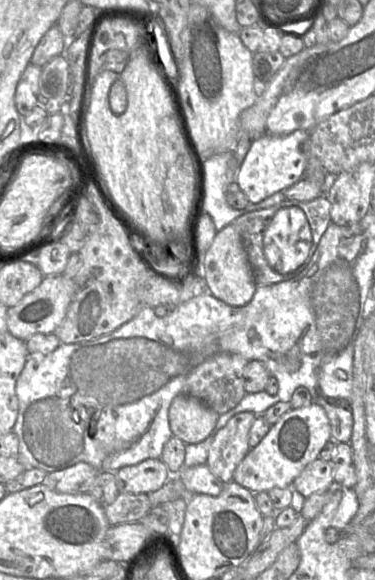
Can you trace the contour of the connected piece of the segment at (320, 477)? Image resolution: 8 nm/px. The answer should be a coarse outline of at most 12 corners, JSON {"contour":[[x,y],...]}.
{"contour":[[318,457],[292,488],[308,498],[333,487],[331,461]]}

